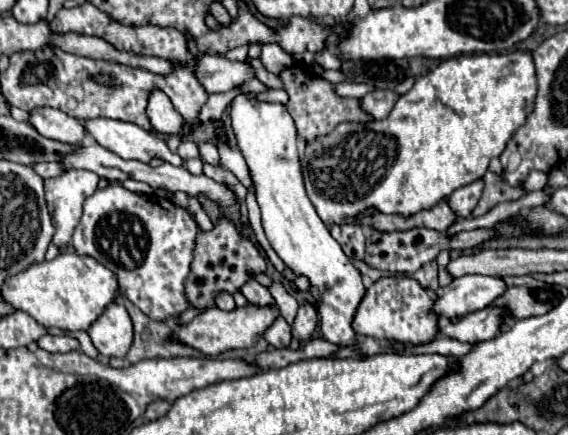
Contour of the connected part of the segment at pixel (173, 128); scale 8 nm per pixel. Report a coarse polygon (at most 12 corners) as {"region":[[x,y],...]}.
{"region":[[152,92],[146,108],[150,124],[164,134],[186,126],[168,96]]}

